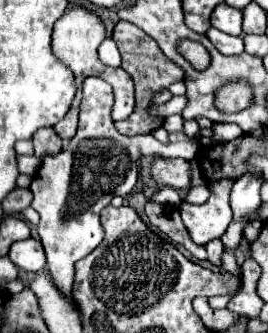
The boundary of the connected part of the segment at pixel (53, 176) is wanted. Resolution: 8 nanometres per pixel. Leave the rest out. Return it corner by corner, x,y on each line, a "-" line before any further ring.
87,77
83,81
83,99
81,99
81,111
79,111
79,129
77,135
69,141
69,145
55,157
45,157
43,165
39,167
39,175
31,183
31,191
35,195
31,207
41,215
37,233
41,237
45,255
47,255
47,271
53,285
63,293
63,297
75,305
71,289
75,279
75,263
89,255
99,241
103,239
103,229
99,221
99,213
103,207
107,207
113,199
113,195
127,195
137,183
139,175
139,159
141,157
183,157
193,159
199,151
199,141
174,142
170,145
161,145
151,133
149,135
137,135
137,137
125,137
121,135
111,119
111,105
113,105
113,91
111,85
105,83
99,77

